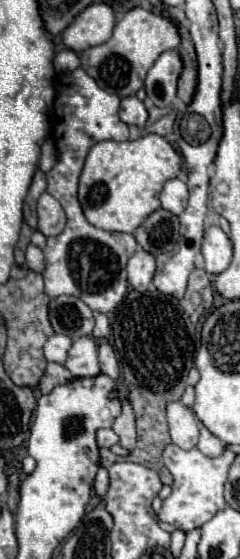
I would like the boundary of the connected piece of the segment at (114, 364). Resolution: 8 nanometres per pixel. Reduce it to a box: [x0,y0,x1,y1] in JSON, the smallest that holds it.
[98,341,120,379]

